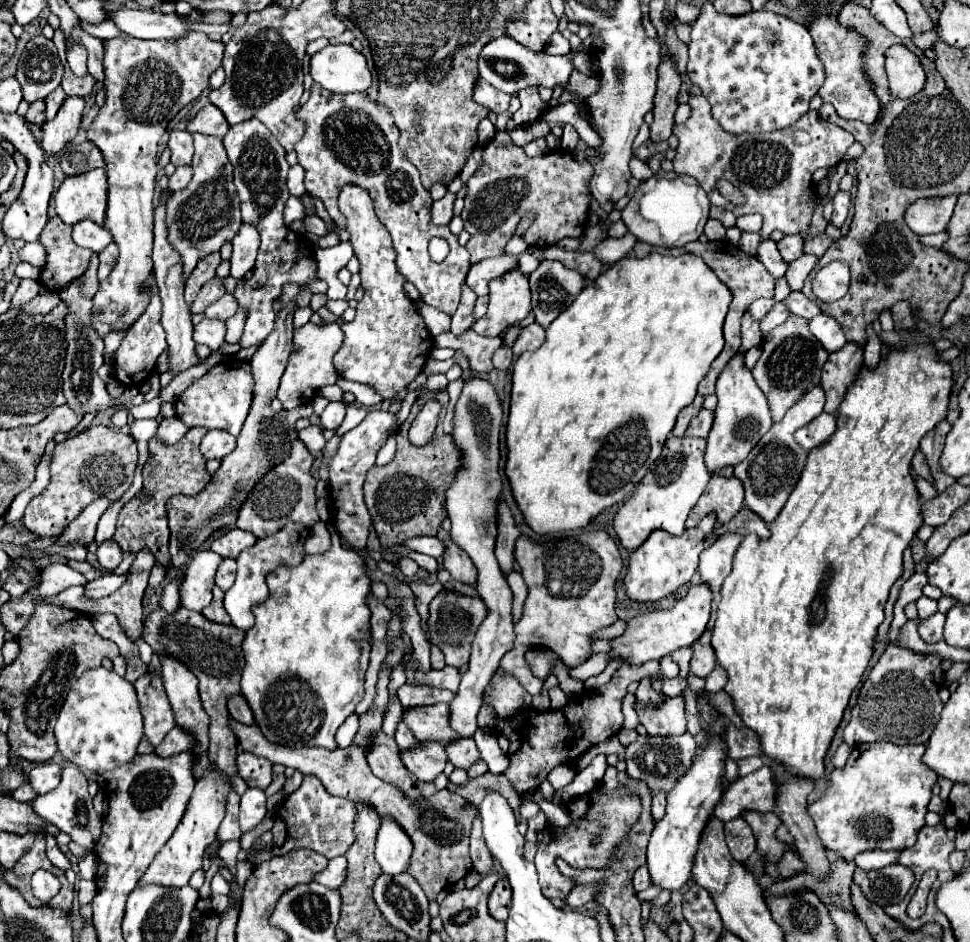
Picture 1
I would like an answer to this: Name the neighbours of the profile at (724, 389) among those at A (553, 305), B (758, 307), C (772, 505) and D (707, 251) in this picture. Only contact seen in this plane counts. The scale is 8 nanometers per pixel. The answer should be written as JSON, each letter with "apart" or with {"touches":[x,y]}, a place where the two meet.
{"A":"apart","B":"apart","C":{"touches":[754,446]},"D":{"touches":[722,370]}}

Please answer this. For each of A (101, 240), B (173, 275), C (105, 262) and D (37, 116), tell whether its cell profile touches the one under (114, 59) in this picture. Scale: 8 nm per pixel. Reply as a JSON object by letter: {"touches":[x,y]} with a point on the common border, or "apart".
{"A":{"touches":[109,231]},"B":{"touches":[153,244]},"C":{"touches":[115,261]},"D":"apart"}

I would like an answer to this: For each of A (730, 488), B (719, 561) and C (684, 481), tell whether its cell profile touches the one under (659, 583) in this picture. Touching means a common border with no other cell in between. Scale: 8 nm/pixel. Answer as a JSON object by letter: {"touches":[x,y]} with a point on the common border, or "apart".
{"A":{"touches":[703,517]},"B":{"touches":[700,554]},"C":{"touches":[657,529]}}

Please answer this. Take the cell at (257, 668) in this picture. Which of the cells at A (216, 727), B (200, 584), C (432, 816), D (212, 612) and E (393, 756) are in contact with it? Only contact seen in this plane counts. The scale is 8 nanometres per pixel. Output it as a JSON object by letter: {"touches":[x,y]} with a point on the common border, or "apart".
{"A":{"touches":[244,663]},"B":"apart","C":{"touches":[291,746]},"D":"apart","E":"apart"}

